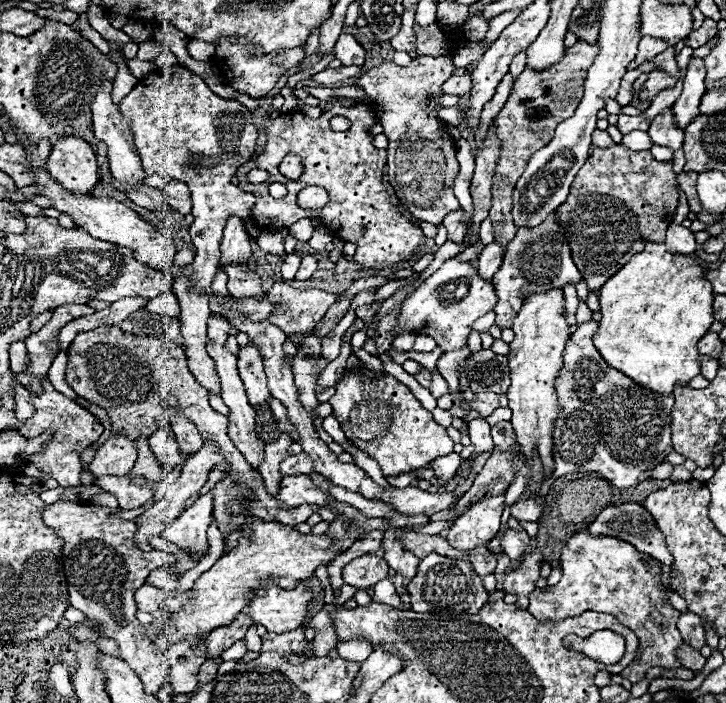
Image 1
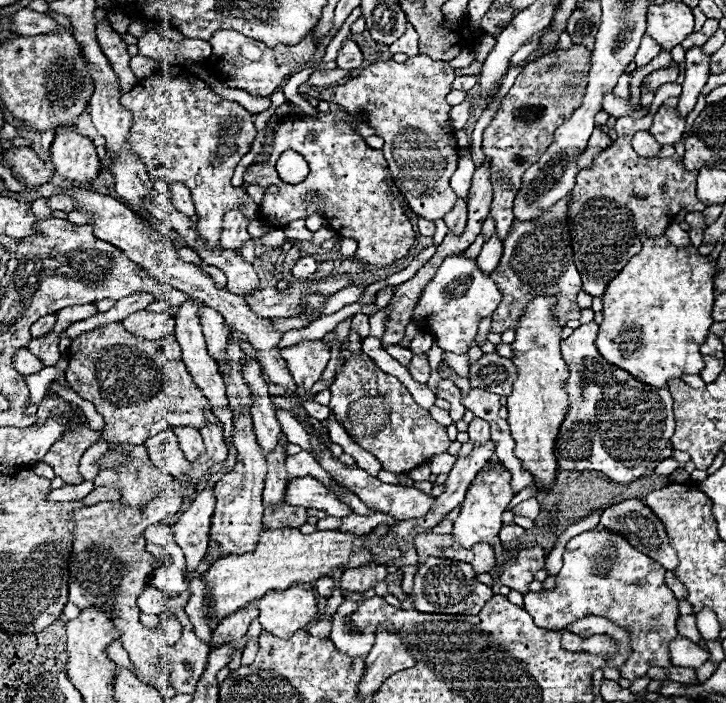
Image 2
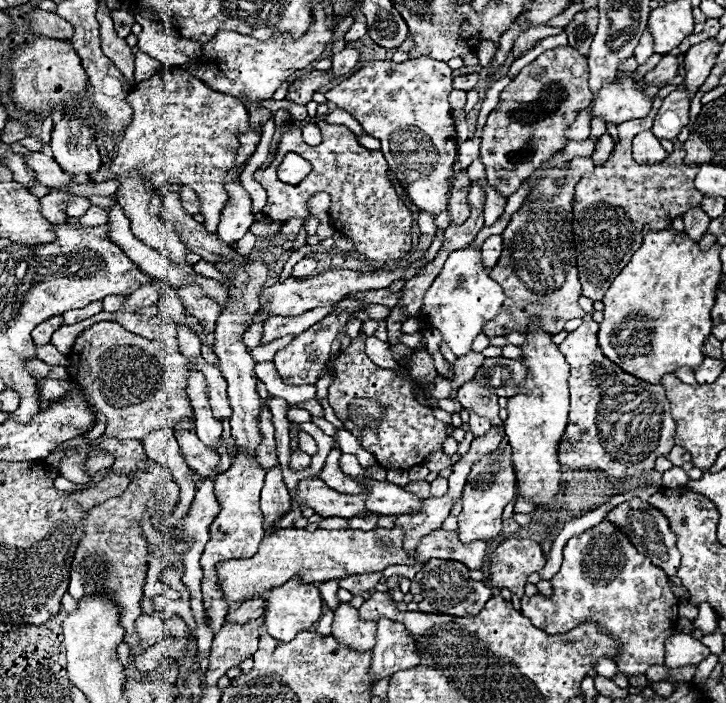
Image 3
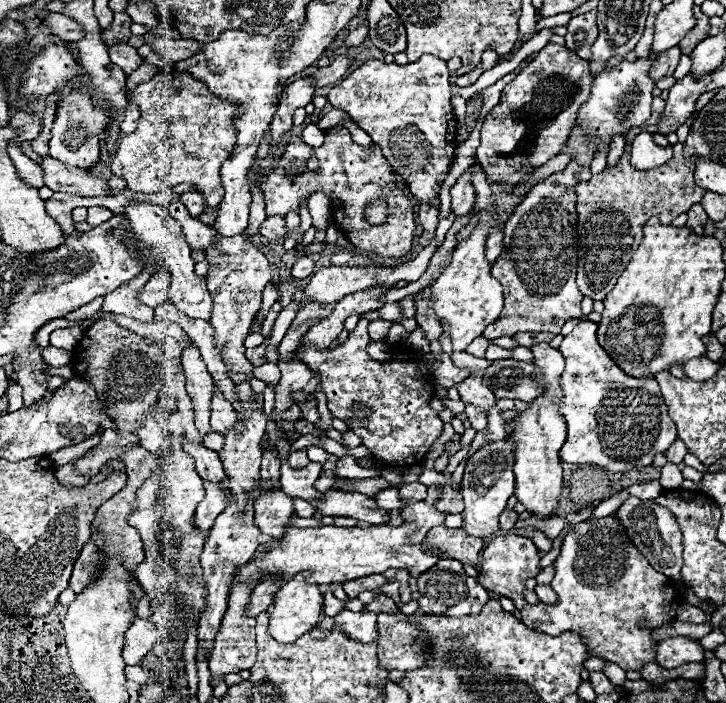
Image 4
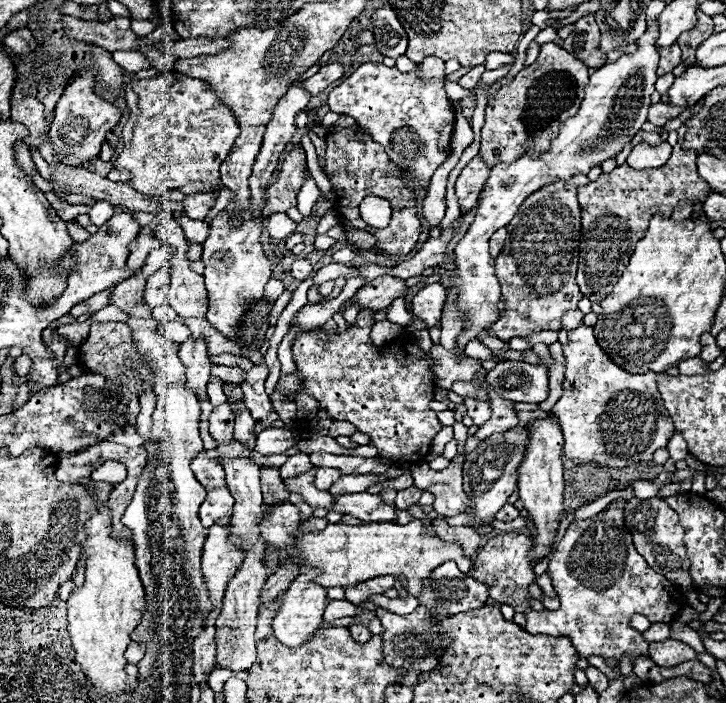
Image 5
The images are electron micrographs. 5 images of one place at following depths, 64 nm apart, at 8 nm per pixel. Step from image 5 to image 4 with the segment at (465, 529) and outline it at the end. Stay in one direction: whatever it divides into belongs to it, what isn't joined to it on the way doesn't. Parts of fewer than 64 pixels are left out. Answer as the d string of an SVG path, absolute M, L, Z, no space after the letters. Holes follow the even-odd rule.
M444 524L433 527L424 538L436 554L442 558L456 558L464 564L478 564L478 554L482 550L482 538L468 536L462 528L448 528Z

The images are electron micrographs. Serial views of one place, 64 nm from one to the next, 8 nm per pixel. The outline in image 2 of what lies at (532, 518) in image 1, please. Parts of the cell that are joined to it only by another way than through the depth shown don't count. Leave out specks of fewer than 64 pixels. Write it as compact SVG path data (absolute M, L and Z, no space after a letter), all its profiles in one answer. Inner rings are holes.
M528 498L528 500L520 502L518 506L514 506L512 512L514 512L516 516L526 516L526 518L534 520L534 518L538 516L538 512L540 512L540 504L538 504L536 498Z

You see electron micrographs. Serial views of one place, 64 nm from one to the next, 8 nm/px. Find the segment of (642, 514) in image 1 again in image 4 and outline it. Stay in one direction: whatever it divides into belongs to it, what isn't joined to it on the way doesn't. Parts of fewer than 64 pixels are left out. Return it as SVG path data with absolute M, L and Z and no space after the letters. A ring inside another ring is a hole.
M632 496L618 508L616 516L620 518L622 526L626 528L628 536L632 538L636 548L648 558L650 566L656 568L658 572L662 572L664 576L682 582L682 566L684 566L682 532L680 532L680 526L676 524L674 514L668 508L656 504L654 500L638 500L637 497ZM632 506L634 506L634 512L636 512L634 514L634 532L632 532Z

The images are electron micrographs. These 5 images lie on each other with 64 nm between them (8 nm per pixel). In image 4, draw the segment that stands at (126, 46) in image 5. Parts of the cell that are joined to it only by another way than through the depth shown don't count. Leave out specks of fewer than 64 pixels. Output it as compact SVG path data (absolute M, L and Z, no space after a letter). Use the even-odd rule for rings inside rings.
M52 12L46 18L46 26L50 28L52 34L56 34L64 42L76 42L76 40L84 38L84 28L80 28L80 24L76 24L76 20L72 20L64 14L58 14L58 12ZM114 14L112 24L106 30L102 30L102 34L100 34L102 36L102 42L106 46L128 42L130 36L132 36L130 24L132 24L132 20L130 20L128 14Z

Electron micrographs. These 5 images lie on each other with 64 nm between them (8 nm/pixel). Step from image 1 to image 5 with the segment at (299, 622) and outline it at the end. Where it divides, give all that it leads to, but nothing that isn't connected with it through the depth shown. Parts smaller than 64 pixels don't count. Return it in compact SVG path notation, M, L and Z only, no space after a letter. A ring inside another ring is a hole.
M310 568L308 572L302 572L294 578L294 582L290 584L290 588L284 592L282 602L280 602L280 610L272 620L272 628L276 638L286 644L286 646L294 646L298 648L300 644L306 644L308 640L312 640L314 632L322 628L324 622L324 608L328 604L326 598L326 588L318 586L314 582L314 578L320 574L318 568Z

